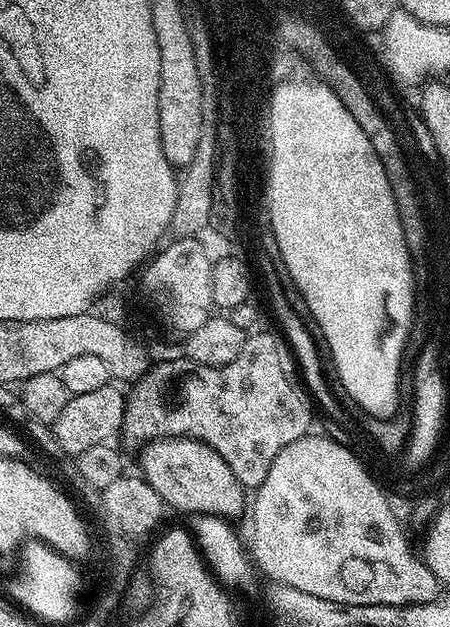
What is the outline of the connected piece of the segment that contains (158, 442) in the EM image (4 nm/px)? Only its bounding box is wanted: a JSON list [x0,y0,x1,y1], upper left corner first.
[140,438,246,520]

